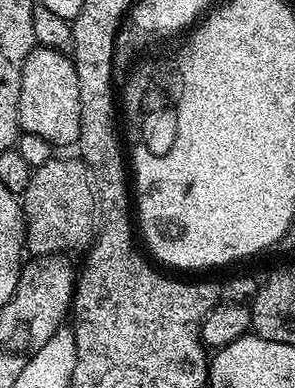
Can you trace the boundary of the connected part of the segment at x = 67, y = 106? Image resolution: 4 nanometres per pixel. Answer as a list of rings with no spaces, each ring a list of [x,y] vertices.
[[[34,46],[23,65],[19,89],[19,117],[17,122],[24,133],[35,133],[54,148],[74,146],[79,137],[81,105],[79,103],[79,77],[72,58],[64,50]]]

